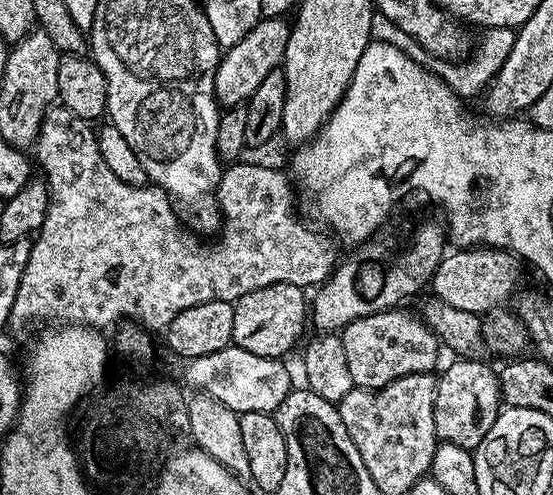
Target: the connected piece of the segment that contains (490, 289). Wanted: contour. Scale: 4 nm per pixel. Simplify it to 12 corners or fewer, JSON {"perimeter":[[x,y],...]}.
{"perimeter":[[454,249],[432,297],[480,316],[504,307],[521,278],[507,250]]}

